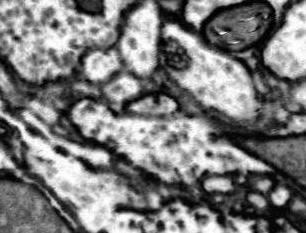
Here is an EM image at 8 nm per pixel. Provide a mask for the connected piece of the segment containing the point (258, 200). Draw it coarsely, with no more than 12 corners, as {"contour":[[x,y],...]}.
{"contour":[[248,190],[246,202],[258,212],[266,212],[266,196]]}

